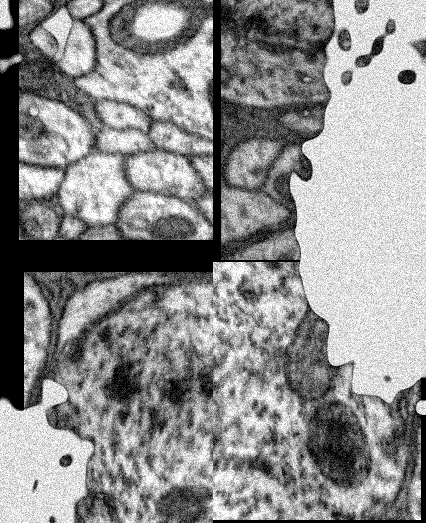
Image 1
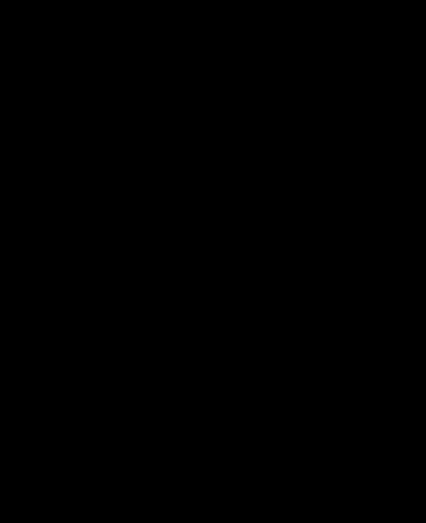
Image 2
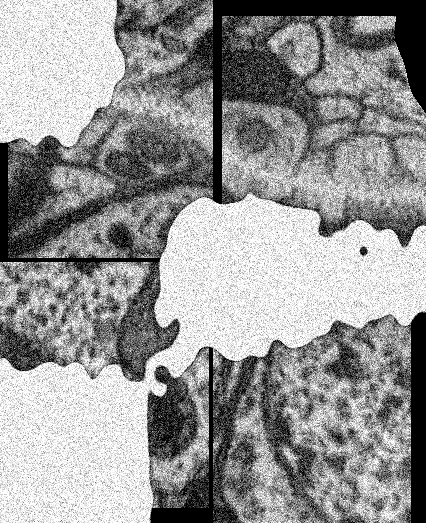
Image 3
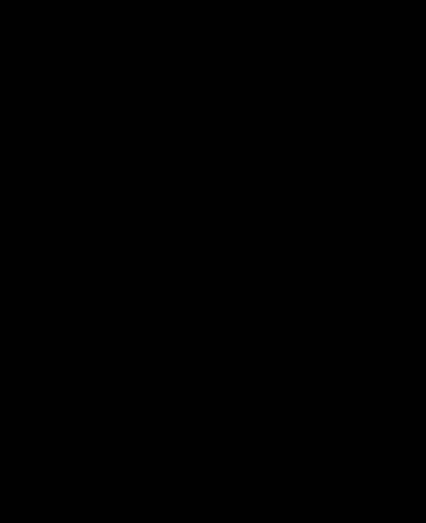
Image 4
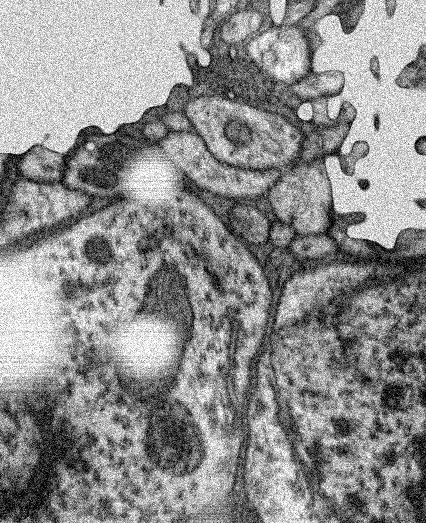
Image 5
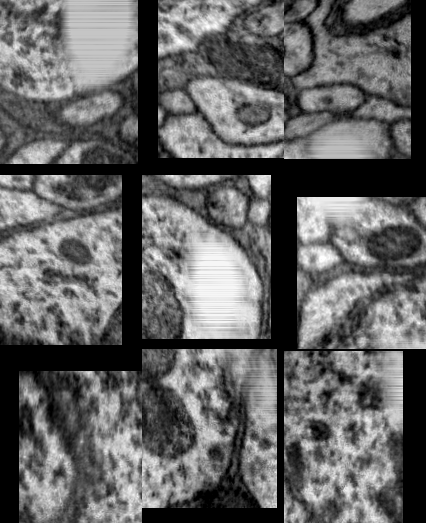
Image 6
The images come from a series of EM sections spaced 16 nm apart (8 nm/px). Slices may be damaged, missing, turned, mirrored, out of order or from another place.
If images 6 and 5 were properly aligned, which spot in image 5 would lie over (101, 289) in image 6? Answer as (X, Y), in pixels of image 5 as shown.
(122, 293)

